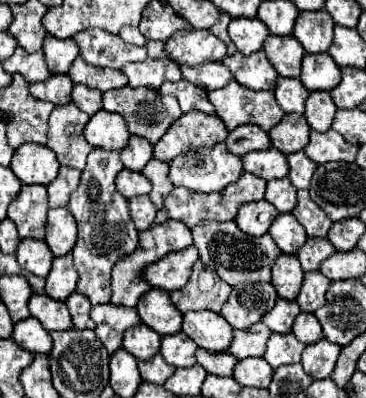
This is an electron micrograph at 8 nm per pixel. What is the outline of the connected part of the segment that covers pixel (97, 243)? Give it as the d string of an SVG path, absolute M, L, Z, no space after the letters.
M94 149L90 155L88 155L88 163L86 163L86 169L82 171L82 179L80 179L80 185L76 189L76 193L72 193L70 197L70 203L68 203L68 209L72 211L76 223L78 223L78 241L72 249L72 255L74 255L74 265L80 273L80 281L78 281L78 287L76 291L86 295L90 299L92 305L104 305L110 301L110 271L114 267L114 263L122 257L122 255L128 255L132 253L136 247L138 247L138 231L132 227L132 219L130 219L130 213L128 213L128 201L116 191L116 185L114 185L114 179L116 175L124 169L122 161L120 161L120 155L118 151L104 151L104 149Z

